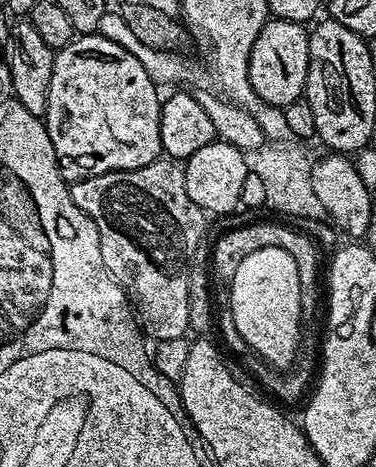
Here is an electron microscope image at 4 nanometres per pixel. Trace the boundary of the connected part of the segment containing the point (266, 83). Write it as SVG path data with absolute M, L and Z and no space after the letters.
M271 18L261 34L257 34L257 42L253 42L253 50L249 54L249 82L255 93L274 108L284 109L289 102L304 95L309 70L308 35L304 25Z

